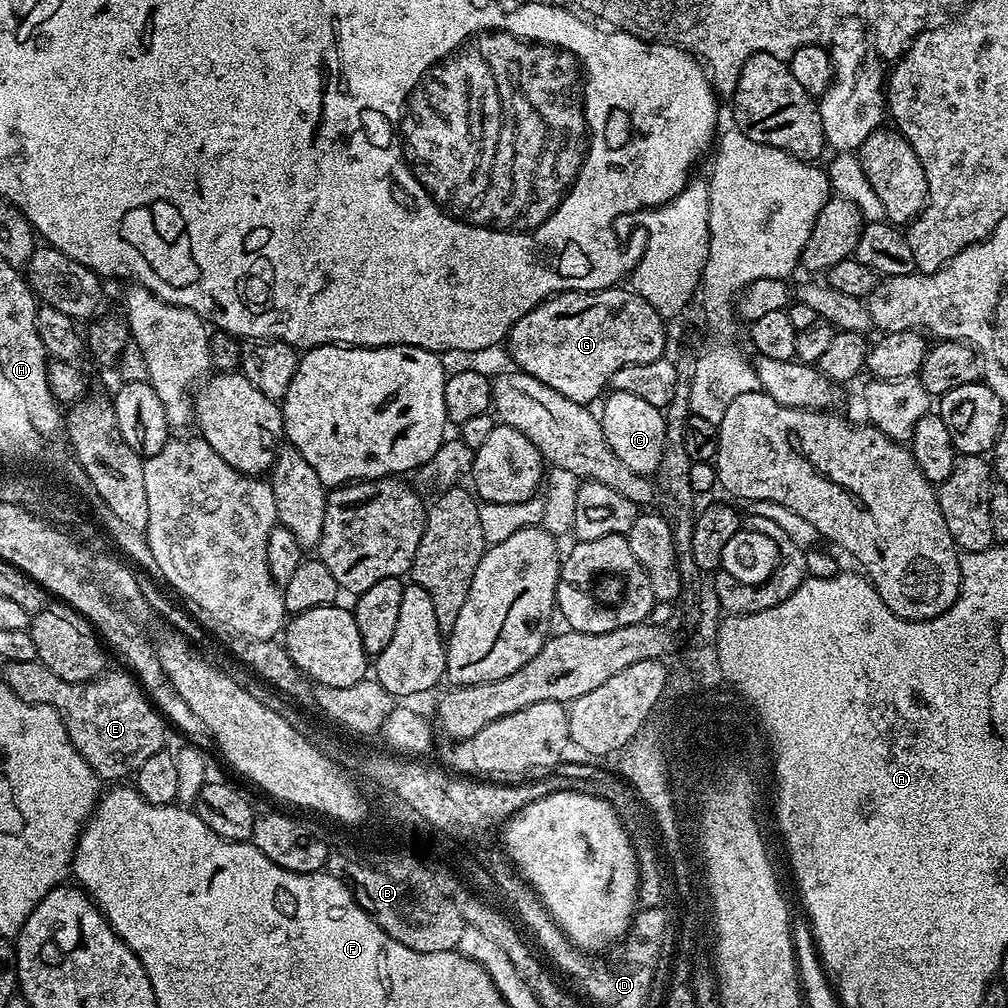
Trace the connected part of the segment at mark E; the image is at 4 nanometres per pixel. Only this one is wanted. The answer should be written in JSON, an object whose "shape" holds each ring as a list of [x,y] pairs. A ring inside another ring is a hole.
{"shape":[[[37,659],[30,662],[7,662],[3,667],[2,679],[6,682],[6,686],[10,686],[10,690],[14,690],[14,694],[18,694],[18,698],[22,698],[22,702],[48,704],[60,715],[70,742],[78,750],[78,754],[82,754],[84,761],[95,770],[101,781],[123,781],[120,779],[123,776],[131,777],[136,769],[142,766],[142,762],[146,762],[146,758],[165,751],[166,721],[142,691],[141,685],[127,671],[124,673],[108,670],[97,676],[95,680],[83,680],[79,684],[58,678],[54,670],[50,670]]]}

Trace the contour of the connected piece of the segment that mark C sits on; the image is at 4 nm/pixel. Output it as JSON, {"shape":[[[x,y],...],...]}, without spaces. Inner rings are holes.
{"shape":[[[609,391],[599,405],[600,425],[606,434],[606,442],[610,442],[610,450],[630,466],[639,476],[651,477],[659,470],[659,463],[665,446],[664,413],[659,408],[650,406],[646,398],[638,398],[638,394]]]}

